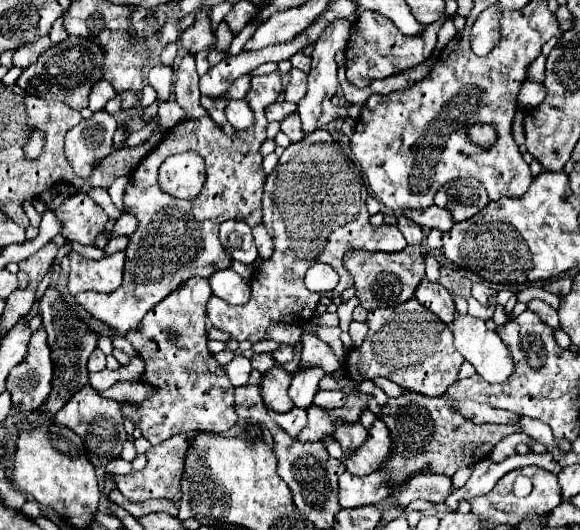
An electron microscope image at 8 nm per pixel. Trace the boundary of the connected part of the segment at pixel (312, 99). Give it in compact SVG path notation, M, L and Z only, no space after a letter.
M336 20L332 22L330 26L324 28L322 36L318 38L318 42L314 44L314 52L312 52L312 70L308 74L308 92L306 96L298 102L298 114L302 118L302 130L306 136L310 136L312 132L316 132L318 128L322 128L324 124L332 122L334 118L344 118L346 116L346 108L338 108L338 106L332 106L330 98L336 94L338 90L338 78L336 78L336 52L344 50L346 44L348 44L348 36L350 36L350 26L352 22L344 22L344 20Z

